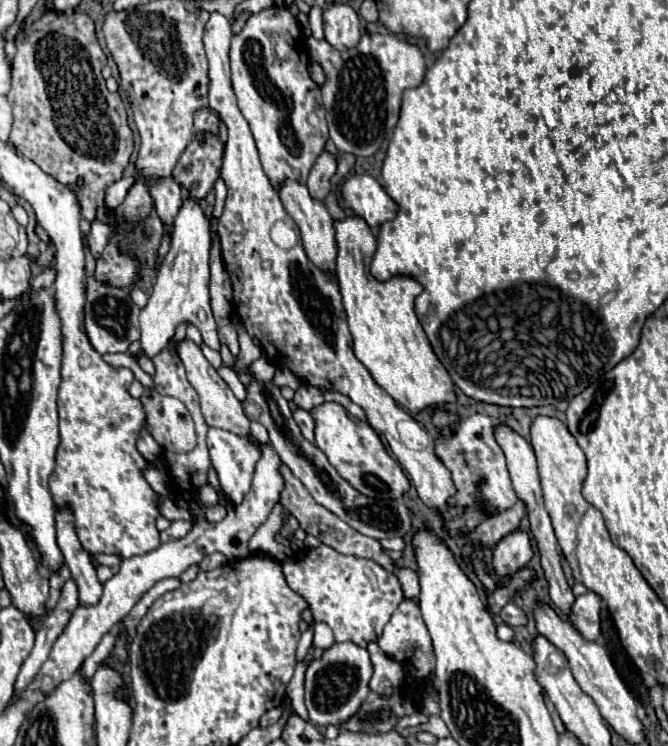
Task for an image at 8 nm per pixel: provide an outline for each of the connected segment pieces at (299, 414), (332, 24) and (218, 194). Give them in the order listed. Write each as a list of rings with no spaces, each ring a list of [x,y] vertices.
[[[297,407],[297,409],[293,411],[293,419],[295,419],[295,423],[299,425],[303,437],[309,439],[309,441],[313,441],[313,437],[315,437],[315,435],[313,435],[313,431],[315,431],[315,421],[313,421],[311,413],[305,411],[305,409],[301,409],[301,407]]]
[[[333,3],[323,11],[325,39],[339,51],[351,49],[359,43],[359,17],[347,3]]]
[[[219,175],[217,183],[215,183],[215,211],[213,215],[219,217],[221,211],[223,211],[223,203],[225,203],[225,197],[227,197],[227,185],[223,185],[223,179]]]

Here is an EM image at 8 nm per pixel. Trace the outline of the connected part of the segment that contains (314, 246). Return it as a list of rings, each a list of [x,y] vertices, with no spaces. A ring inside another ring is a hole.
[[[287,179],[283,181],[283,185],[277,189],[279,197],[281,197],[281,203],[285,207],[285,211],[289,213],[289,217],[297,223],[299,231],[301,231],[301,239],[303,239],[303,247],[305,247],[305,253],[307,257],[317,265],[321,267],[323,271],[327,273],[335,273],[335,257],[337,257],[337,241],[335,241],[335,221],[333,217],[329,215],[327,207],[323,201],[311,197],[309,189],[295,181],[295,179]]]

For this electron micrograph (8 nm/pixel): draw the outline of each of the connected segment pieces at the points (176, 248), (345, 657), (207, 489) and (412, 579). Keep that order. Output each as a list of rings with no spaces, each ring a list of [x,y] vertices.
[[[187,197],[183,199],[183,205],[173,223],[171,249],[159,269],[149,303],[141,309],[141,317],[139,317],[141,319],[141,351],[145,351],[149,357],[155,357],[173,337],[175,327],[187,319],[195,319],[195,327],[201,331],[203,343],[207,347],[215,351],[221,349],[219,337],[217,337],[217,323],[209,305],[209,279],[211,279],[209,253],[211,253],[209,221],[201,205],[193,197]]]
[[[335,643],[323,651],[323,657],[311,661],[305,673],[305,705],[313,725],[341,725],[347,721],[369,695],[373,665],[369,651],[355,643]]]
[[[205,485],[205,487],[201,489],[199,497],[201,497],[201,501],[203,501],[205,507],[211,507],[211,505],[217,505],[217,503],[219,503],[219,497],[217,497],[217,493],[215,493],[215,489],[213,489],[211,485]]]
[[[403,567],[403,569],[397,571],[397,577],[401,581],[405,597],[411,599],[411,601],[419,601],[419,579],[417,579],[417,573]]]

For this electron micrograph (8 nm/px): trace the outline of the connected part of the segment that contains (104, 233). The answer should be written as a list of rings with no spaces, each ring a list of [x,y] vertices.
[[[93,221],[91,233],[89,233],[89,249],[91,249],[91,253],[93,253],[95,259],[101,257],[105,245],[107,245],[109,233],[111,233],[111,227],[109,225],[105,225],[101,221]]]

